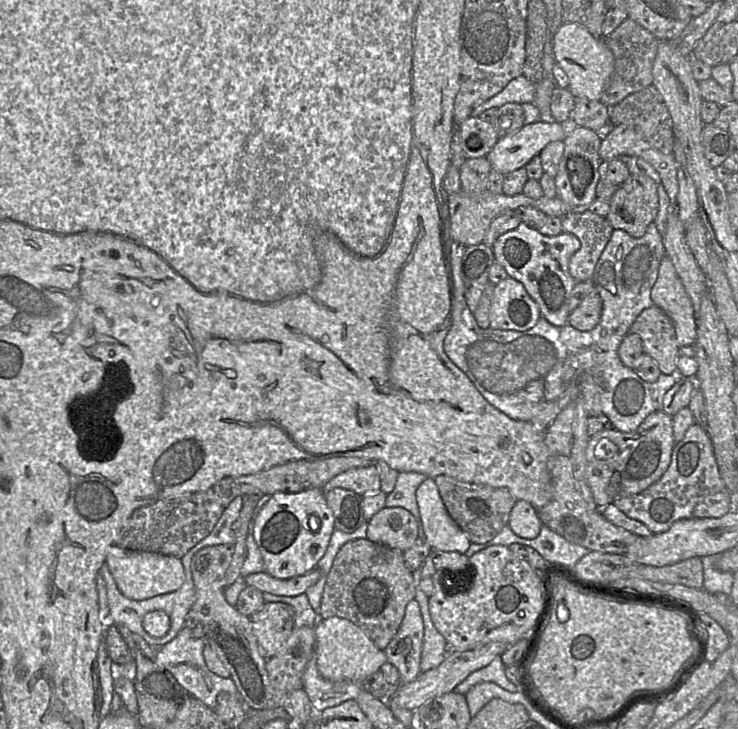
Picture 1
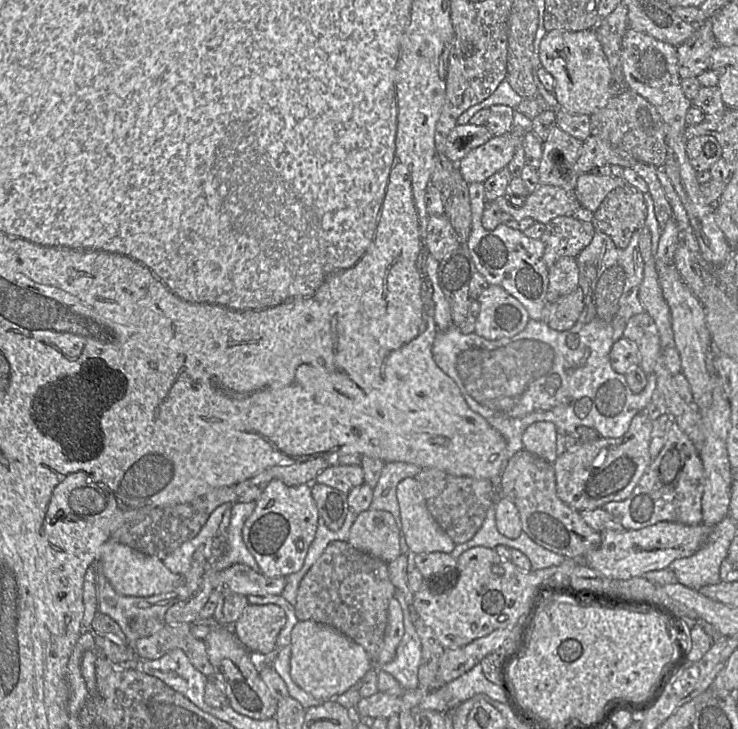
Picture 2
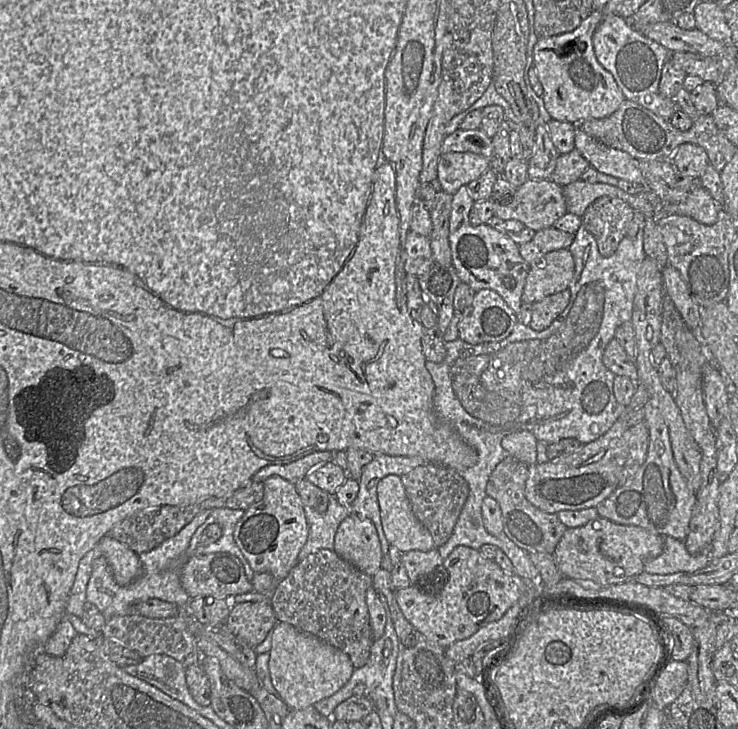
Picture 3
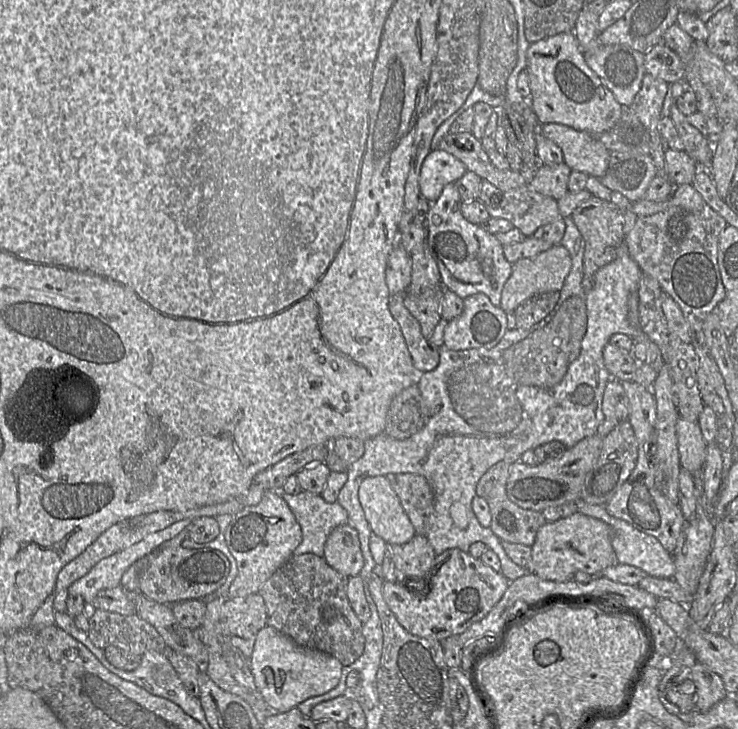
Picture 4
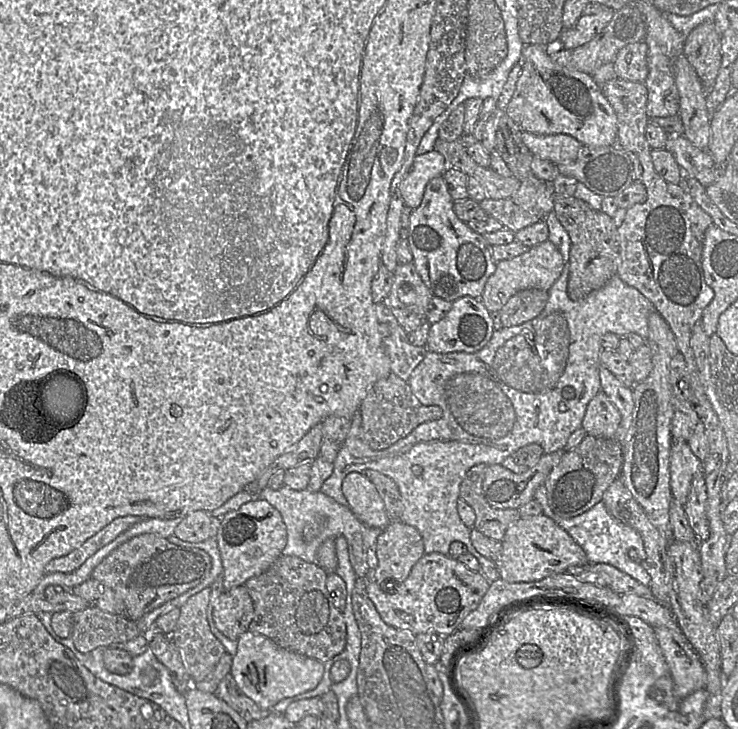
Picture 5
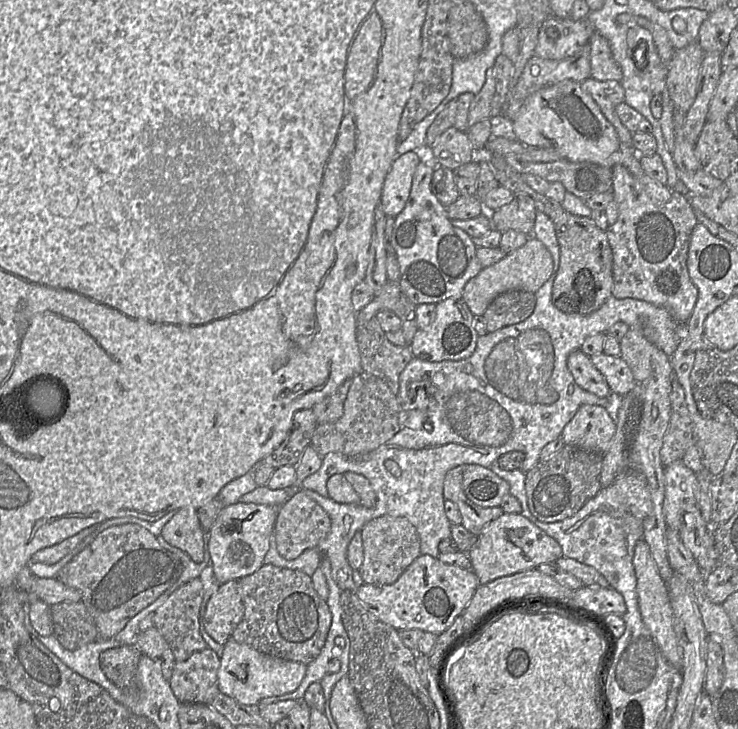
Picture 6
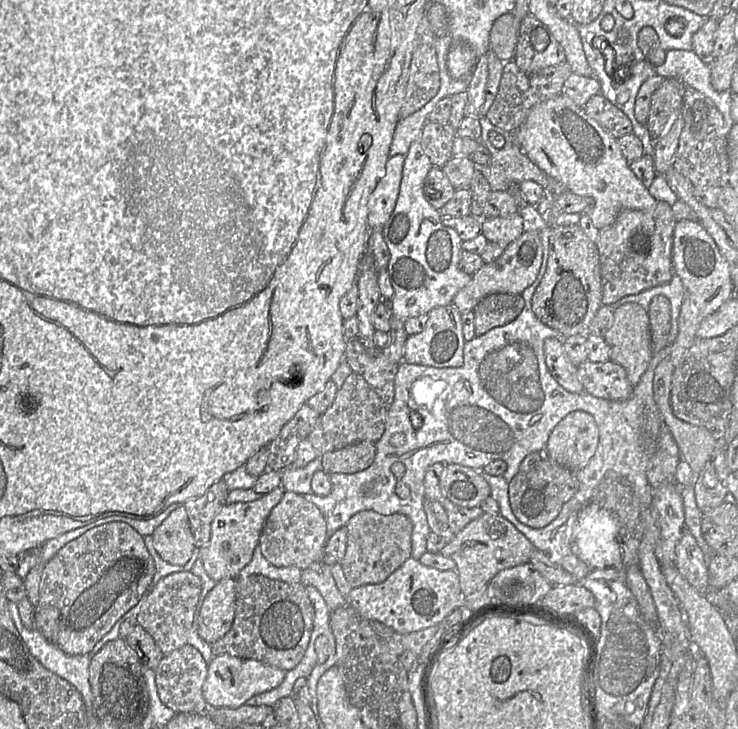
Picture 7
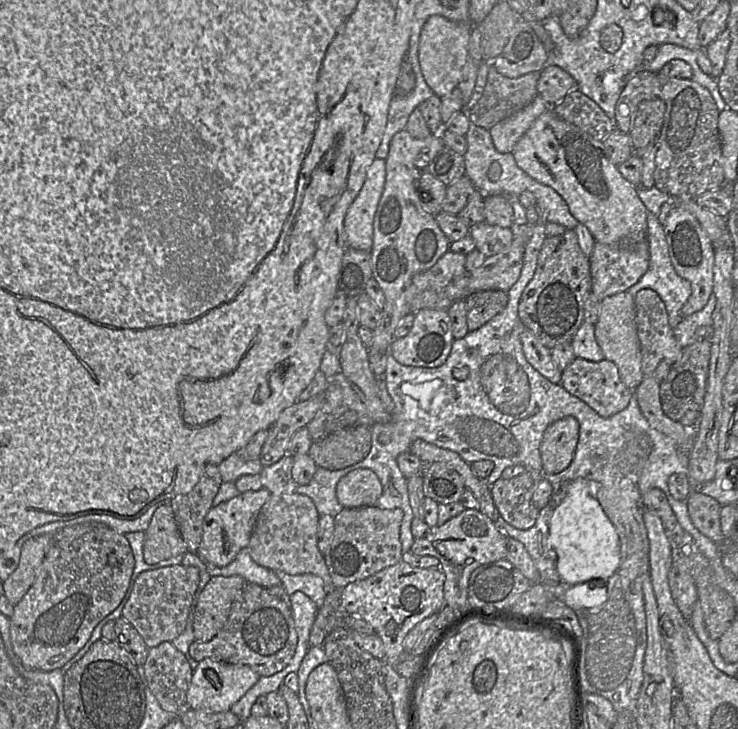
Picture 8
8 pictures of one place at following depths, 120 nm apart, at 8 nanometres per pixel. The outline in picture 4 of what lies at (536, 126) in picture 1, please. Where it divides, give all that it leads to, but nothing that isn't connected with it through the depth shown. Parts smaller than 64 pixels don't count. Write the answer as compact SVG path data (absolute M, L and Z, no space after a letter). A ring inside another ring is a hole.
M440 149L432 150L421 167L419 176L421 194L430 203L434 202L447 184L455 183L467 171L463 162L450 153Z

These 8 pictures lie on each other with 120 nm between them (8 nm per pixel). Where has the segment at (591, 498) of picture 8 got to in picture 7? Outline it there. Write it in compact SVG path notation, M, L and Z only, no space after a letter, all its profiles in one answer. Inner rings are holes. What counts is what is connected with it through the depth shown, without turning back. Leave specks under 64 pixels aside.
M588 504L578 513L572 534L572 550L591 570L619 566L619 536L616 515L599 504Z

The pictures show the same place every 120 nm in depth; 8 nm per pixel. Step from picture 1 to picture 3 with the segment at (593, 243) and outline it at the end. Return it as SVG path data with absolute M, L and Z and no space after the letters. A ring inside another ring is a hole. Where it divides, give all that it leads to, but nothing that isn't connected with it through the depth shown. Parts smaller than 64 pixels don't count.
M549 227L536 232L535 236L527 243L519 245L519 253L530 265L549 252L568 249L574 240L571 234L554 227Z

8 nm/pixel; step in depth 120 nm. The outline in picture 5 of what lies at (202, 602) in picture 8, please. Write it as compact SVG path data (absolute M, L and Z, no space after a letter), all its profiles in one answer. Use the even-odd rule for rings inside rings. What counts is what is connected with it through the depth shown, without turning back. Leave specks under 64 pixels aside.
M245 586L223 591L212 609L215 627L231 640L248 631L253 616L253 601Z

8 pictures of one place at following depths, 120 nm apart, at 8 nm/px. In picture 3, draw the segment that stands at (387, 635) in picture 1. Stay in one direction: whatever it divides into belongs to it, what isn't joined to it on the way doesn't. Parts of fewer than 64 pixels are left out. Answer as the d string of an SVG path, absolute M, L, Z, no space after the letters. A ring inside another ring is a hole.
M321 549L299 561L289 574L276 585L269 600L278 622L288 623L343 651L357 669L368 662L374 641L366 603L367 591L373 587L372 584L372 576L343 560L334 550Z

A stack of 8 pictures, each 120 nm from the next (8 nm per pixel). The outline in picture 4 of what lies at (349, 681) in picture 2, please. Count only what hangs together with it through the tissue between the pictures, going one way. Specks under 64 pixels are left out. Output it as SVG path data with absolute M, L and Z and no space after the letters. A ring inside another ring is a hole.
M273 627L262 628L253 639L254 649L249 665L255 688L276 712L287 712L311 697L327 693L341 679L343 665L337 658L300 646Z

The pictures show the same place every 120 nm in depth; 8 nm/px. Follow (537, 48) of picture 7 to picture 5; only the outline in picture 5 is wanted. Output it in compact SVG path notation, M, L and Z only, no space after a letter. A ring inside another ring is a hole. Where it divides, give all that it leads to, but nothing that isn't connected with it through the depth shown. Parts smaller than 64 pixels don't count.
M609 7L594 15L582 15L571 28L564 28L558 42L563 49L573 49L591 41L611 21L615 11Z

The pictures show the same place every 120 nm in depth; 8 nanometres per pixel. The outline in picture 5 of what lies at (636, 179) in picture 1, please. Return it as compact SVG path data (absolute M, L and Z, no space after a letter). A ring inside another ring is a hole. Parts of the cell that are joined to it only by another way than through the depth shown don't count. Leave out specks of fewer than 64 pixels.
M553 196L553 212L570 237L569 276L567 295L572 301L581 301L591 292L603 287L618 269L618 234L613 218L594 210L576 197Z

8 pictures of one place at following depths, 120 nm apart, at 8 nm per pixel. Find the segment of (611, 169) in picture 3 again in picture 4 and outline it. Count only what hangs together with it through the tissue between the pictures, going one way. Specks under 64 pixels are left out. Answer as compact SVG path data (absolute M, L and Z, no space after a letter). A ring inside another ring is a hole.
M558 123L540 124L538 132L561 148L563 162L572 171L580 171L596 178L606 173L610 150L595 135Z

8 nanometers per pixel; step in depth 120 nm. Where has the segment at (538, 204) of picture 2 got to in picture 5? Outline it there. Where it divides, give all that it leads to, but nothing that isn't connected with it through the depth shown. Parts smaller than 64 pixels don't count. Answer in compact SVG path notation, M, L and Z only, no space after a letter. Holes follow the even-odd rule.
M511 198L485 199L480 202L488 217L501 222L505 229L517 232L527 226L538 223L545 218L531 214L513 202Z

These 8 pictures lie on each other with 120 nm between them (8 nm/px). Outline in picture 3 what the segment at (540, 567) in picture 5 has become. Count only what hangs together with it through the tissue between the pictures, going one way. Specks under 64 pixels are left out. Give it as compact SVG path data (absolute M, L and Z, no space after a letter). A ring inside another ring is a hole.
M597 517L581 527L568 528L552 553L564 578L587 579L602 585L633 581L645 564L664 549L664 536L633 525Z

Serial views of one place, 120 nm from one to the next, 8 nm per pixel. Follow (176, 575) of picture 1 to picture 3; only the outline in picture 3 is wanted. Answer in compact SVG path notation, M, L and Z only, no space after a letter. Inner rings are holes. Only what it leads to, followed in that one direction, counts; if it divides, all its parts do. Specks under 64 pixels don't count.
M105 535L97 547L101 550L113 573L115 581L120 585L128 585L142 573L139 555L125 544Z

